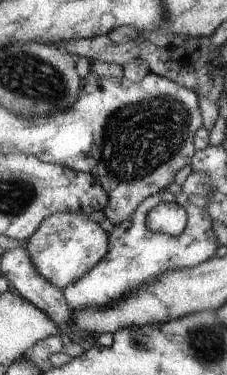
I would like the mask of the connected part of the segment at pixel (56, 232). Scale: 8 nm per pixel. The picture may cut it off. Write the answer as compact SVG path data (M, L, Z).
M57 212L47 216L36 229L25 246L29 252L32 264L36 270L47 278L52 284L64 288L71 282L76 282L82 278L101 258L108 252L109 238L108 232L104 231L100 224L96 223L93 216L78 212Z

